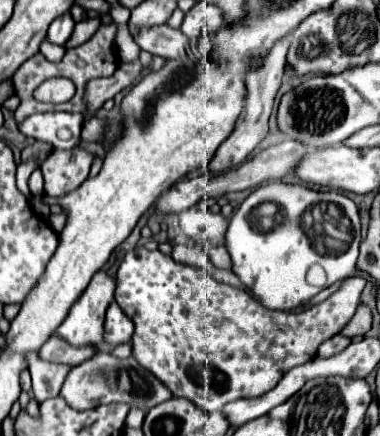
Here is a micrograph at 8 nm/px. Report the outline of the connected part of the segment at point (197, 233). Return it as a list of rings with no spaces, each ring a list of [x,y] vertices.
[[[214,198],[202,199],[198,205],[182,211],[180,217],[180,229],[182,233],[194,241],[194,243],[212,243],[212,245],[224,245],[224,233],[228,219],[224,219],[220,213],[212,213],[211,206],[216,203]]]

